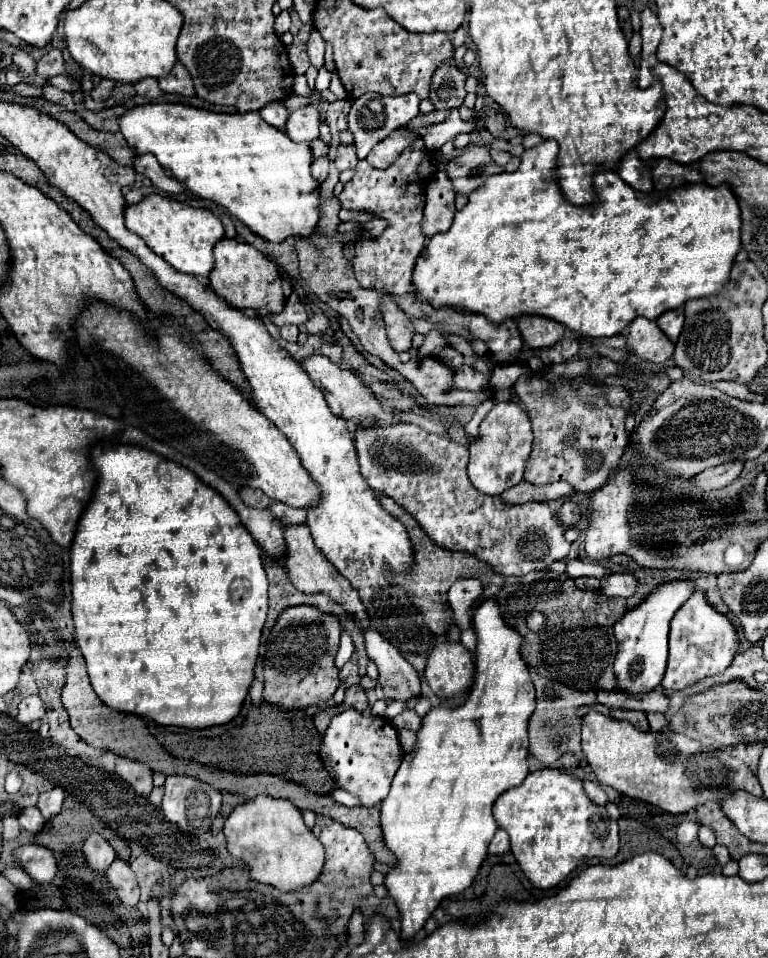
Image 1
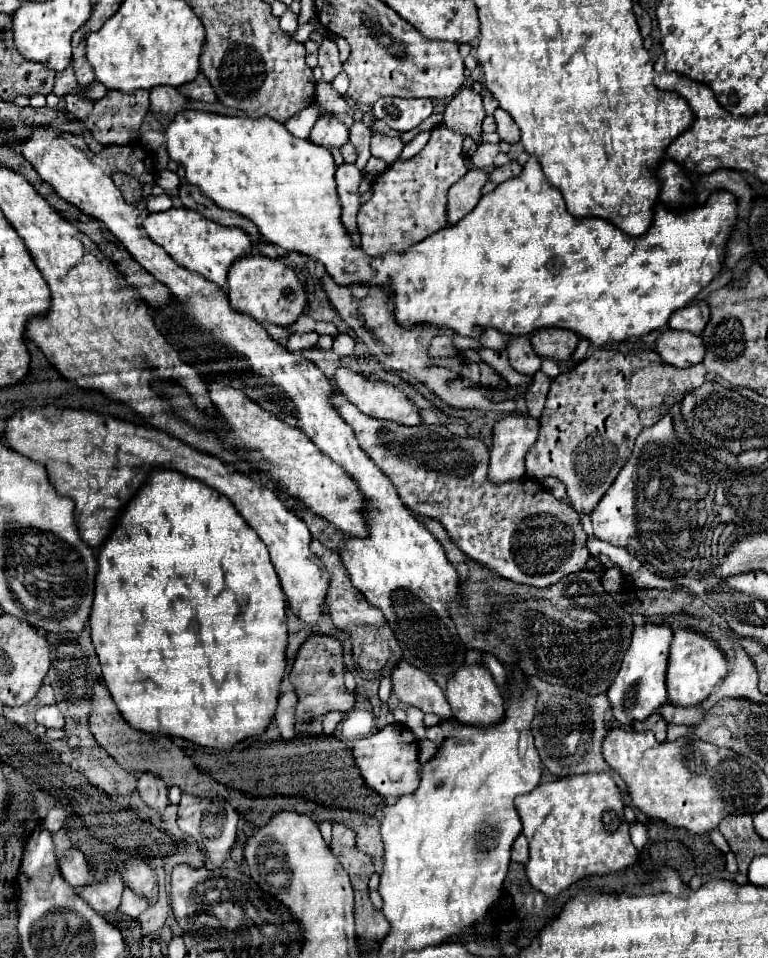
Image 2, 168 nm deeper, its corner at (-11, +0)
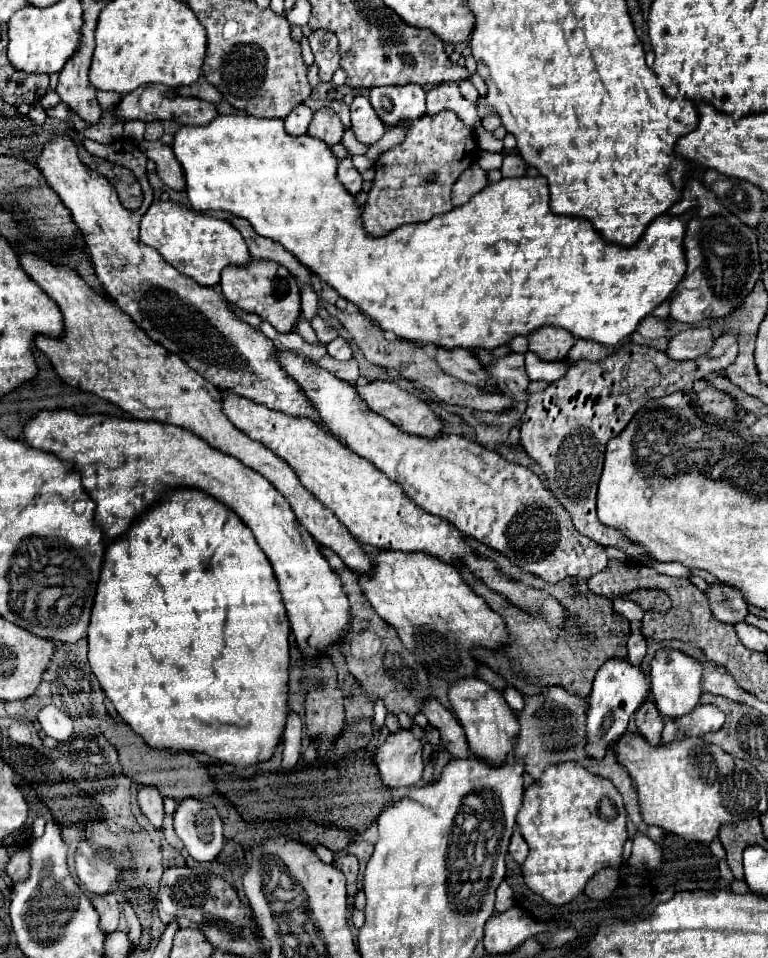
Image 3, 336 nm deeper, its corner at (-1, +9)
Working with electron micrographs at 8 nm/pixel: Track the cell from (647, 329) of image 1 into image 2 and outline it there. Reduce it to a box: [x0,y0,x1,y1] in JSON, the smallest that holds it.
[656,331,706,367]

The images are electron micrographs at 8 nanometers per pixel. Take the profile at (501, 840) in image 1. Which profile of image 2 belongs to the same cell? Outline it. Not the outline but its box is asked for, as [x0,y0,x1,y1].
[512,835,528,863]

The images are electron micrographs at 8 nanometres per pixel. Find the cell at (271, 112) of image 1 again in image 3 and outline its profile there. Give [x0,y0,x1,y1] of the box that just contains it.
[284,104,314,136]

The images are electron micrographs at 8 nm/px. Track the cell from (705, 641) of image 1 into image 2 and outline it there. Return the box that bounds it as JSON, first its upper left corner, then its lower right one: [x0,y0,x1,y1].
[666,629,728,707]

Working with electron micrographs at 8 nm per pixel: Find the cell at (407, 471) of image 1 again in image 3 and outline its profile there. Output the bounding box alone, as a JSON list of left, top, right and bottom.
[278,350,608,584]

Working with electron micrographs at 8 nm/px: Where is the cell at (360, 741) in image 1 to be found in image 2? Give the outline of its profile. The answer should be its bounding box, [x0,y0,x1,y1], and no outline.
[354,723,422,797]

